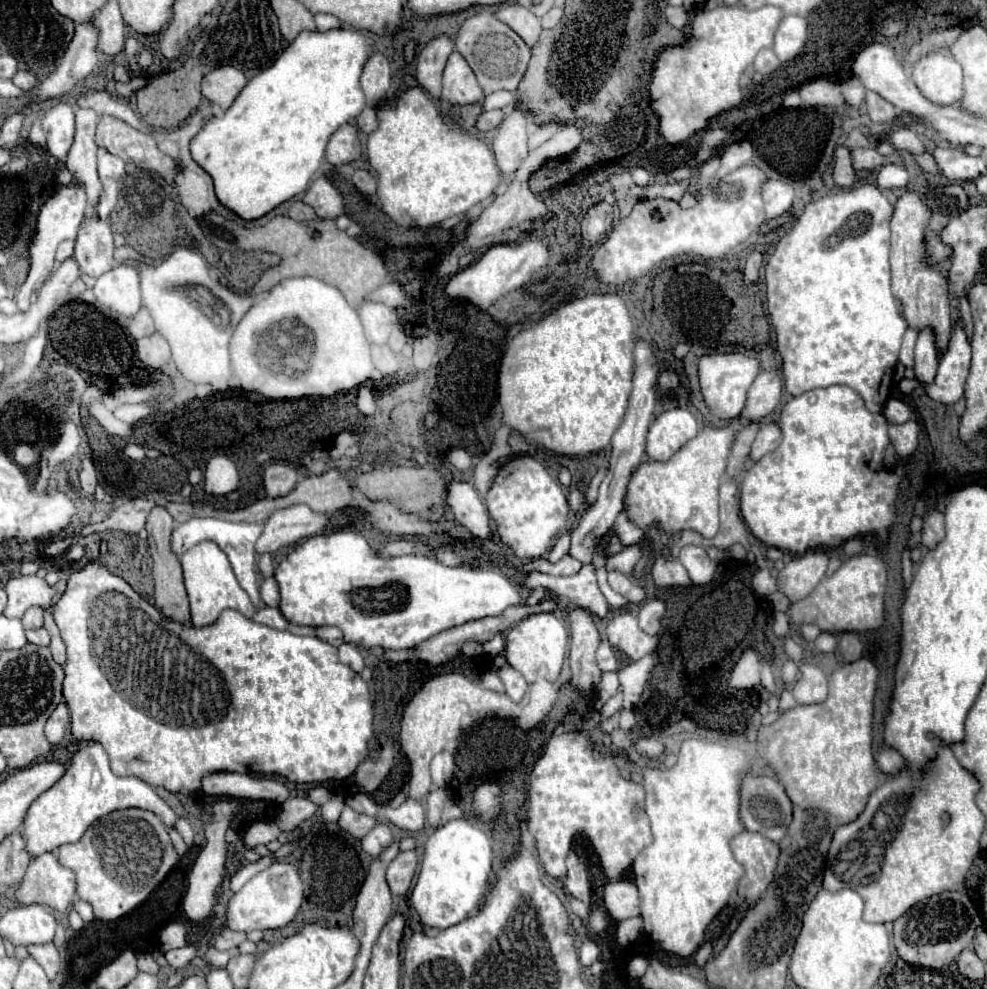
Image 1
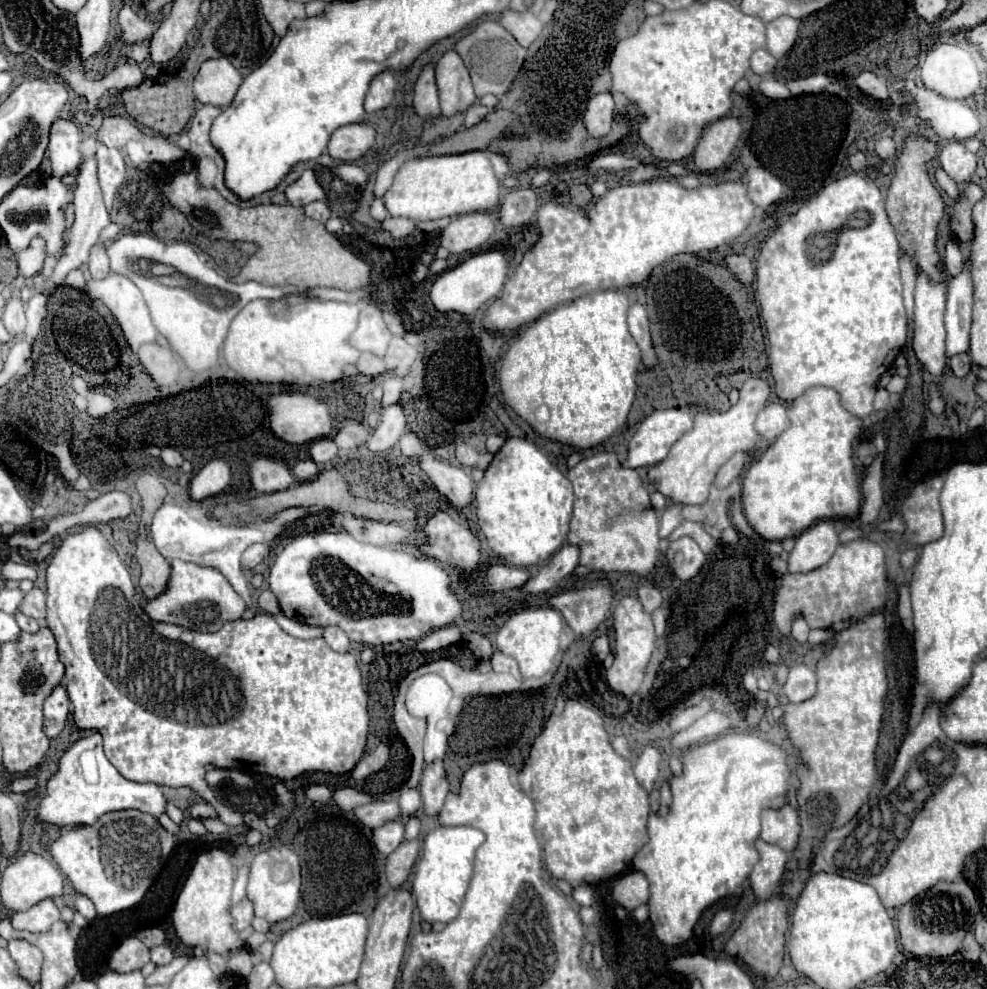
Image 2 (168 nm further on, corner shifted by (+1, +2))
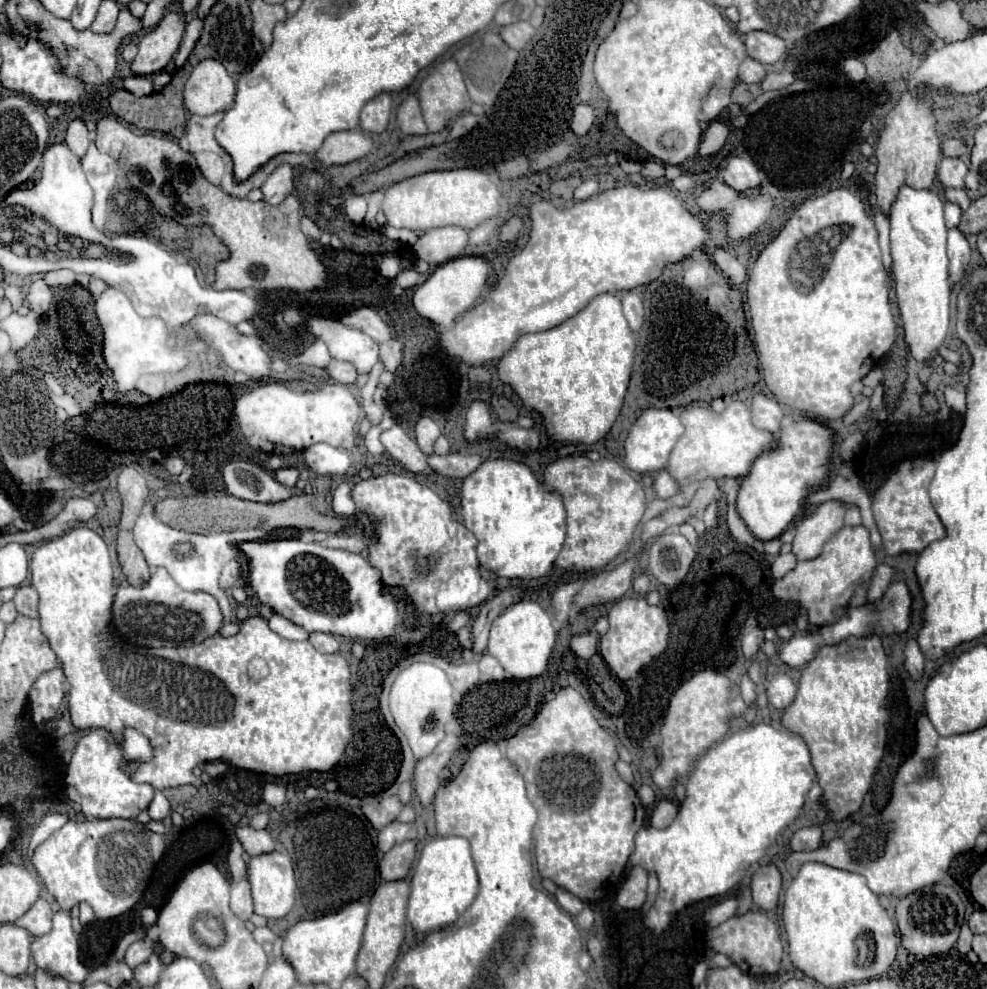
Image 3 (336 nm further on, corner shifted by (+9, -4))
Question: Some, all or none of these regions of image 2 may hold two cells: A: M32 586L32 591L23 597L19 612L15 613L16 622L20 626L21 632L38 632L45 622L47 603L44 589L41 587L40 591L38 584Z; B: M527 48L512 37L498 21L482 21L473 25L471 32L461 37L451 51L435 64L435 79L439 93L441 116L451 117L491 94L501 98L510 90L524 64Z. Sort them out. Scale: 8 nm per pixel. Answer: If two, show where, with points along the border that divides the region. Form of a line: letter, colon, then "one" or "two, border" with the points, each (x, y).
A: two, border (19, 612), (21, 611), (35, 618), (42, 624)
B: two, border (453, 50), (461, 58), (467, 69), (473, 91), (478, 98)

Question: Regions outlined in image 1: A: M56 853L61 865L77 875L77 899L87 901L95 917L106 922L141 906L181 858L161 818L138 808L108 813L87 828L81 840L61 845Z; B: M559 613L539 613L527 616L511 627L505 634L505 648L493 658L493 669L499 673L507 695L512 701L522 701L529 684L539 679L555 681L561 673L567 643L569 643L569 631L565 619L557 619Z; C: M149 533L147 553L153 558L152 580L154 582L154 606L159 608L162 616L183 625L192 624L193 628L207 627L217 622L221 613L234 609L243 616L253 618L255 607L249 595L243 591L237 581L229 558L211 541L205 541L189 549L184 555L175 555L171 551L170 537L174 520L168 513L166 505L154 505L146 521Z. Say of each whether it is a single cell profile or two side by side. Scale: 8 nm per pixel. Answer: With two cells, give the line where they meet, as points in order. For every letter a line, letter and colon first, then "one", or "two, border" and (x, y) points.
A: one
B: two, border (503, 651), (506, 660), (530, 683)
C: two, border (179, 557), (183, 584), (188, 600), (190, 623)

